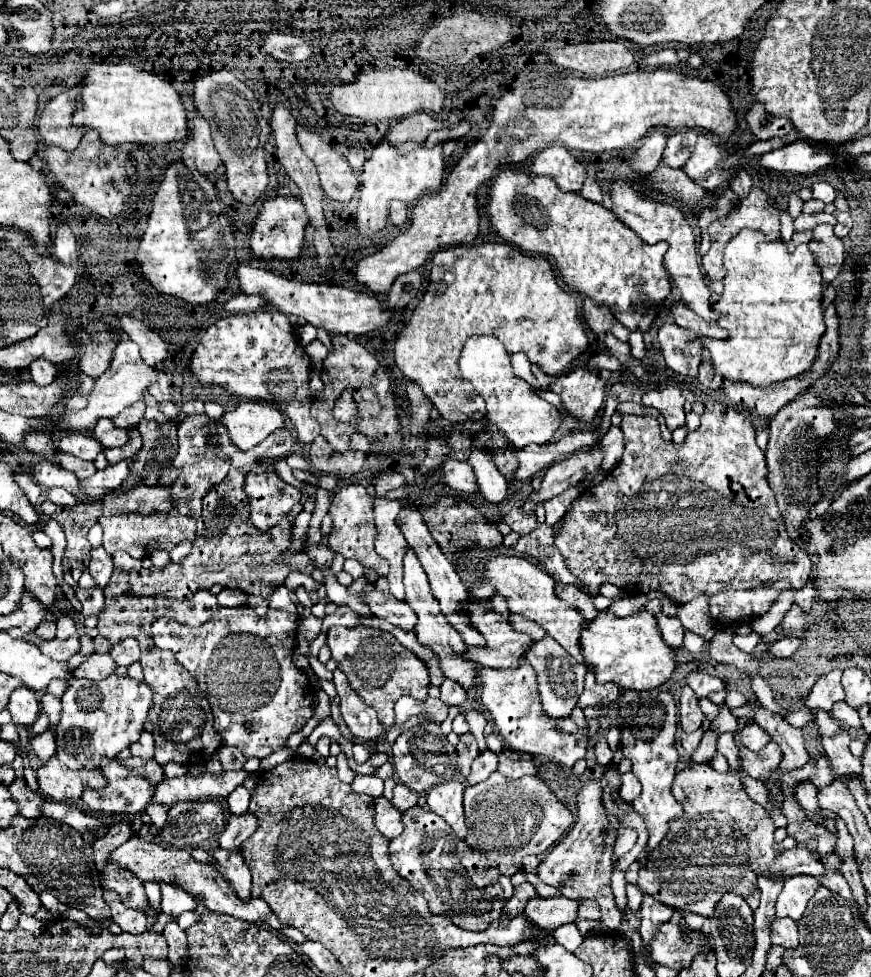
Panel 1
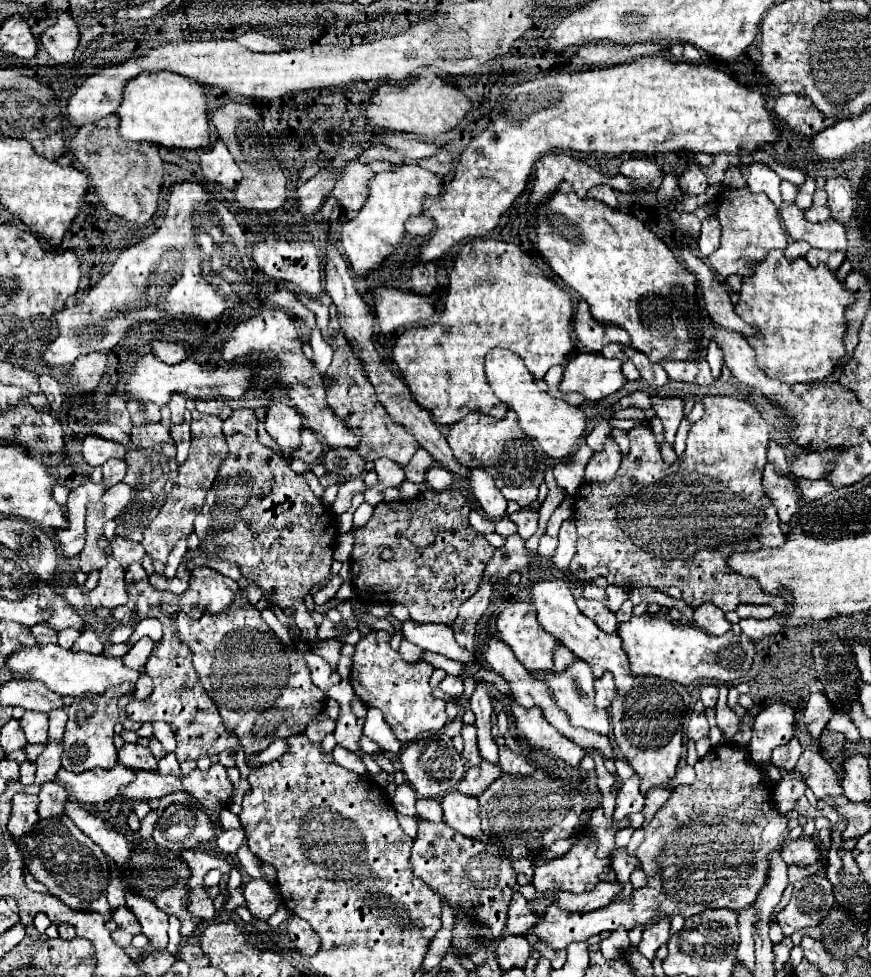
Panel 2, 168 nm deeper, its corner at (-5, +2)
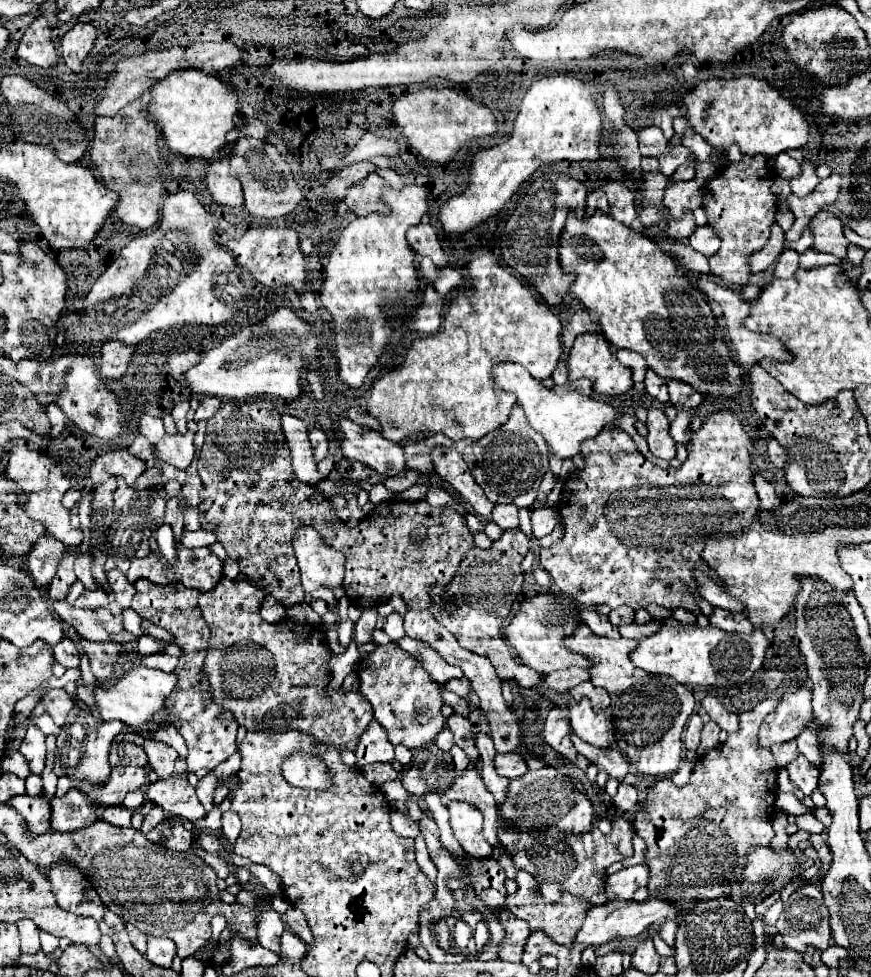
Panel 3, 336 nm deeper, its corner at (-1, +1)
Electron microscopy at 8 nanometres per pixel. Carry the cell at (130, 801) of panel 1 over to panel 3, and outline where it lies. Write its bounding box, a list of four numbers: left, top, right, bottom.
[144,775,206,821]

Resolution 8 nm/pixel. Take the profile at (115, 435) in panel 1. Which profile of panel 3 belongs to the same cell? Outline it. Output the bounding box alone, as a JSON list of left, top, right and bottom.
[154,433,194,469]

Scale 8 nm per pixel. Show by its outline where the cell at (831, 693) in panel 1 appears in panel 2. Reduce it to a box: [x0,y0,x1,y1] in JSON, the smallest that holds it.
[802,692,834,738]

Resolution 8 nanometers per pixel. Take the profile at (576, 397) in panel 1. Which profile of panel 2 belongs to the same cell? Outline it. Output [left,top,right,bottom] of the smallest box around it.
[562,352,626,400]

